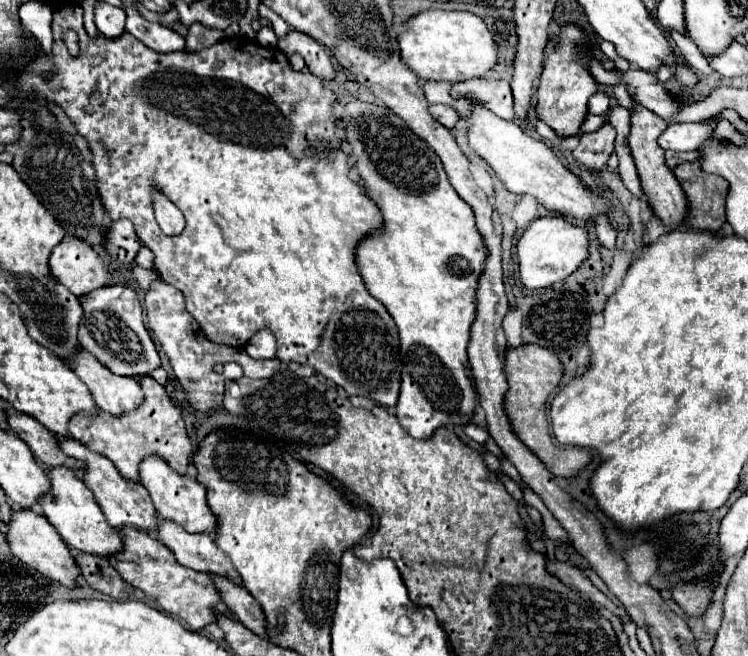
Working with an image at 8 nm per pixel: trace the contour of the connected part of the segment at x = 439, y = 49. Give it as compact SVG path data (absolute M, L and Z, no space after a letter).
M427 10L413 16L405 26L407 32L397 38L401 60L421 80L461 82L469 78L485 78L485 74L497 64L499 46L485 22L473 12Z

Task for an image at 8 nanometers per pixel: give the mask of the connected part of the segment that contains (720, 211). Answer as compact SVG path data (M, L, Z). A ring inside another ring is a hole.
M683 162L673 172L681 182L689 200L687 226L703 232L717 232L725 222L725 198L729 194L729 182L721 182L721 176L707 174L701 162Z

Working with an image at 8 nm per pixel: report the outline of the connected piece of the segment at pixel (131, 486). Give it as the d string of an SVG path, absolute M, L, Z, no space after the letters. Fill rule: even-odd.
M57 436L57 444L59 444L59 448L65 454L69 454L69 456L81 460L81 462L85 462L83 482L93 492L93 496L95 496L101 512L105 514L105 518L107 518L107 522L111 526L115 526L117 530L121 526L135 526L135 528L143 528L147 532L153 532L157 528L157 522L155 522L157 518L155 518L153 502L149 498L149 492L139 482L123 478L119 474L119 470L113 466L113 462L109 462L109 458L91 452L83 442L79 442L79 440L71 438L71 436Z

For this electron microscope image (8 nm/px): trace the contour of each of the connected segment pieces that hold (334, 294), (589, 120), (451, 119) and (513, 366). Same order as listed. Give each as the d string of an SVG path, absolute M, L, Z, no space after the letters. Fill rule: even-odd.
M67 2L67 4L63 4L63 6L55 6L55 18L53 18L53 56L39 54L31 66L25 66L25 72L19 76L17 86L21 86L23 90L29 90L29 92L37 92L37 94L41 94L41 96L47 98L47 100L55 100L55 102L57 102L57 104L59 104L59 106L73 118L73 122L75 122L75 126L77 126L77 132L79 132L81 136L87 138L87 142L89 142L91 148L93 148L93 130L97 130L99 140L103 142L103 146L105 146L107 152L109 152L109 158L103 160L103 162L93 160L93 166L97 168L97 188L99 188L99 192L101 192L101 200L105 202L105 208L109 210L111 220L129 218L129 220L133 222L135 232L137 232L139 240L143 242L143 246L147 246L147 248L155 254L155 270L157 270L157 274L161 276L161 280L173 284L177 290L183 292L185 302L187 302L187 312L199 322L201 330L205 332L205 336L207 336L211 342L227 344L227 346L245 346L247 340L249 340L257 330L261 330L261 328L269 328L269 330L275 334L275 338L277 338L277 346L279 346L279 348L277 348L277 358L279 358L279 360L283 360L283 362L299 362L299 364L309 364L309 366L313 366L313 368L315 368L317 372L321 372L325 378L329 378L329 380L333 380L337 386L345 388L345 392L347 392L349 396L365 396L365 398L377 400L377 404L381 404L381 406L385 406L385 408L393 408L393 406L395 406L397 396L399 396L399 382L401 382L401 358L399 358L399 334L397 334L397 326L395 326L393 318L389 316L389 312L385 310L385 306L383 306L379 300L375 300L375 298L367 292L367 288L365 288L365 284L363 284L363 280L361 280L361 274L359 274L359 270L357 270L357 266L355 266L355 256L353 256L355 242L359 242L361 236L367 236L369 232L373 232L375 228L381 226L381 214L379 214L379 210L375 208L375 204L365 196L363 188L347 176L347 172L349 172L349 164L347 164L347 156L345 156L345 152L341 152L341 140L337 138L337 126L335 126L335 124L339 122L339 118L331 112L331 104L337 100L337 96L335 96L335 92L333 92L333 90L331 90L319 76L311 74L307 66L305 66L303 70L299 70L299 72L293 70L291 64L289 64L289 60L287 60L287 56L285 56L279 48L265 48L265 46L261 46L259 42L255 42L255 40L245 40L245 38L239 38L239 40L237 40L237 38L227 38L227 40L217 42L215 46L203 48L201 52L187 52L187 50L181 50L179 54L177 54L177 52L169 52L169 54L155 52L155 50L151 50L149 46L145 46L143 42L139 42L137 38L133 38L129 32L125 32L125 34L121 34L121 36L117 36L117 38L105 38L105 36L101 36L101 34L97 34L95 38L91 38L91 36L85 32L85 28L83 28L83 8L81 8L79 4L75 4L75 2ZM65 30L73 30L73 32L79 36L79 56L71 56L69 50L67 50L67 46L63 44L61 34L63 34ZM267 82L273 82L273 88L267 88ZM151 188L159 188L161 192L165 192L165 196L167 196L167 198L169 198L169 200L171 200L171 202L185 214L187 226L185 226L185 230L183 230L181 234L177 234L177 236L167 236L167 234L163 234L163 232L159 230L159 226L157 226L157 222L155 222L155 216L153 216Z
M589 114L589 116L583 120L583 124L581 124L581 134L593 132L593 130L597 130L597 128L603 126L603 124L605 124L605 116L593 116L593 114Z
M431 104L429 106L429 114L439 122L439 124L443 124L445 128L453 128L455 124L457 124L457 120L459 120L459 114L451 108L451 106L447 106L447 104Z
M523 344L517 348L505 350L505 376L509 382L509 390L503 398L503 408L507 412L507 418L511 422L513 434L547 466L547 470L555 476L569 478L575 474L575 470L583 468L591 456L587 450L581 448L557 448L553 444L553 438L549 436L549 422L545 414L545 402L559 384L563 374L563 366L551 350L545 350L537 344Z

